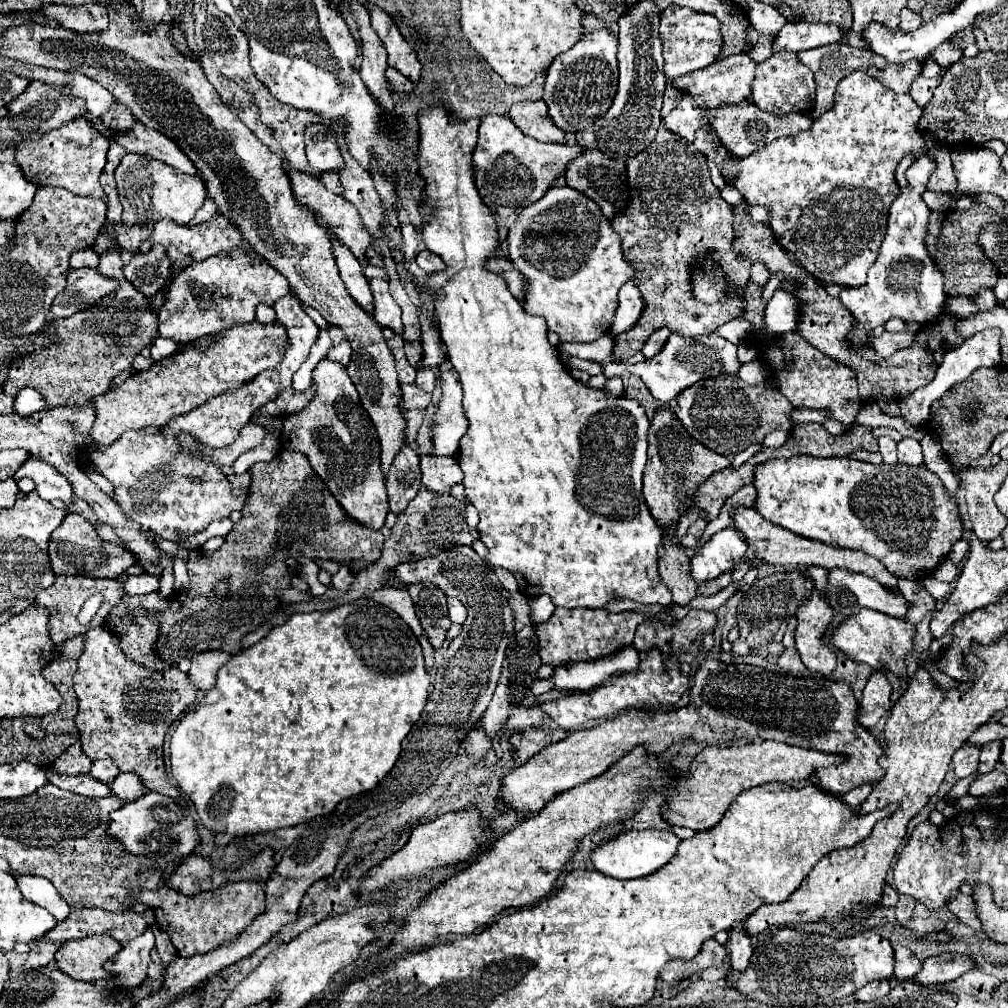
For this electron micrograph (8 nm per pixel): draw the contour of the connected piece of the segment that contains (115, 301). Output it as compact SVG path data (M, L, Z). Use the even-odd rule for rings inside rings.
M111 141L109 153L107 153L107 165L101 173L101 187L105 189L107 195L107 221L101 229L103 235L111 237L111 251L101 253L101 263L97 269L101 273L115 277L119 281L119 289L109 295L107 299L101 299L95 307L75 313L69 319L59 319L55 321L57 335L61 339L59 345L51 345L47 349L41 349L33 353L31 357L21 357L11 365L9 377L3 385L3 393L17 397L17 393L25 387L33 387L43 395L43 399L49 403L49 407L81 407L93 401L97 395L105 393L111 385L111 379L125 371L131 369L133 357L147 345L151 345L157 339L157 315L149 311L145 295L141 295L129 281L123 277L123 263L119 259L119 243L117 243L117 233L115 225L121 225L121 203L117 199L117 189L115 189L115 177L113 171L119 165L121 157L127 151Z

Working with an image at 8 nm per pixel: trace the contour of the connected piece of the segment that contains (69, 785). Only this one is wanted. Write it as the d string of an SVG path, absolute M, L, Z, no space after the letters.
M47 769L47 781L57 785L59 789L65 789L65 791L73 791L77 795L85 795L85 797L109 797L111 795L111 789L89 777L89 775L77 775L77 777L71 777L71 775L61 775L57 773L55 769Z

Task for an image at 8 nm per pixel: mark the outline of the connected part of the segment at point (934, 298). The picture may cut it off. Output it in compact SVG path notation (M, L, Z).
M927 153L913 161L913 165L907 169L909 185L901 189L899 197L893 201L889 209L887 233L879 247L877 261L869 269L867 283L857 289L845 287L839 293L841 303L855 319L855 327L851 329L849 335L853 349L865 347L869 343L871 331L879 325L885 325L885 321L891 317L899 317L903 321L917 321L919 325L925 325L933 323L945 305L947 295L943 291L943 273L939 271L935 261L929 259L925 247L925 235L927 235L925 227L931 209L921 199L921 193L925 191L927 179L933 171L935 171L935 161L929 159Z

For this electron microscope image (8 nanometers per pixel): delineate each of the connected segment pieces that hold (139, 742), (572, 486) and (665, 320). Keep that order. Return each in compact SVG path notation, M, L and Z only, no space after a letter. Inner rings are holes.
M95 627L85 635L85 649L79 657L79 669L73 677L73 689L79 699L79 711L75 717L75 725L79 729L79 743L89 759L111 759L119 771L135 773L141 777L143 789L155 791L167 797L177 799L179 789L169 783L165 777L163 765L163 739L171 723L185 711L189 711L199 697L199 689L189 681L187 673L181 673L177 667L167 671L147 671L145 667L129 661L125 653L119 649L119 641L105 629Z
M433 107L427 111L419 113L419 173L425 179L427 185L427 205L423 205L421 213L427 217L425 227L421 229L421 237L423 243L429 251L437 253L447 269L441 273L433 273L429 277L425 277L425 287L429 287L435 293L435 315L439 321L439 331L441 331L441 339L447 347L447 355L449 361L453 363L455 371L459 373L461 385L463 385L463 409L465 409L465 417L469 421L469 429L461 439L461 447L459 447L459 467L463 471L463 485L465 485L465 495L471 499L471 503L477 507L479 511L479 537L487 547L487 561L493 569L507 569L509 573L513 573L513 577L517 579L519 591L527 597L539 597L539 595L549 595L551 601L555 603L555 607L567 607L567 609L575 609L575 607L605 607L611 599L615 597L627 597L633 599L637 603L643 605L671 605L671 593L669 589L663 585L659 571L657 571L657 551L661 547L661 539L663 539L663 529L657 525L657 521L653 519L653 515L649 513L645 499L643 499L643 491L641 491L641 475L643 475L643 467L647 463L647 429L649 429L649 419L645 415L645 409L639 401L633 399L625 399L625 397L609 397L609 393L605 393L605 389L593 389L587 387L579 381L575 381L569 371L561 365L557 347L553 347L547 341L547 325L545 319L541 317L531 317L523 311L523 305L509 293L509 289L505 287L505 281L501 275L495 275L491 271L485 269L487 259L495 253L501 251L499 249L499 237L497 237L497 225L493 219L493 213L489 211L489 207L481 201L477 187L475 187L475 179L473 179L473 163L471 163L471 155L473 149L477 145L477 129L479 129L479 119L469 119L469 121L453 121L451 115L445 113L445 109Z
M661 125L661 129L657 131L657 137L653 139L653 143L649 145L649 149L643 149L637 157L633 157L633 159L629 159L629 161L625 161L625 167L627 167L627 183L629 183L629 197L631 197L631 201L629 201L629 205L621 211L621 213L617 214L614 219L611 221L611 224L615 231L621 235L621 241L623 241L623 255L625 255L625 259L633 265L633 271L635 271L635 277L637 277L637 287L641 289L641 297L645 297L645 309L641 311L641 321L637 321L637 325L633 325L633 329L629 329L629 331L625 331L625 333L619 333L619 335L615 335L615 347L613 347L613 361L627 361L629 357L633 357L637 351L641 351L641 347L645 345L645 341L649 339L649 335L653 333L653 331L657 331L657 329L661 329L661 327L667 327L671 333L679 333L681 337L689 337L689 339L695 339L695 337L701 337L701 335L711 335L711 333L715 333L723 323L727 323L727 321L731 321L731 319L735 319L735 317L739 317L741 313L743 313L743 309L745 309L745 285L747 285L747 275L749 275L749 269L725 269L725 263L723 261L719 261L719 257L721 257L721 253L723 251L727 251L727 239L733 239L733 207L727 203L727 201L723 201L721 199L721 195L719 195L719 189L711 183L711 179L709 179L709 169L707 169L707 159L705 159L705 155L703 153L699 153L691 143L687 143L685 139L681 139L679 135L675 135L675 133L671 133L671 131L667 131L665 129L665 125ZM701 255L707 255L707 257L711 257L711 259L717 259L721 265L723 265L723 269L719 269L721 271L721 275L725 277L725 281L727 281L727 285L733 285L733 289L735 289L735 293L727 293L727 299L723 299L723 301L717 301L717 303L703 303L703 301L697 301L697 297L693 297L693 287L691 287L691 279L693 279L693 271L699 267L699 265L703 265L703 263L699 263L699 259L701 259Z

